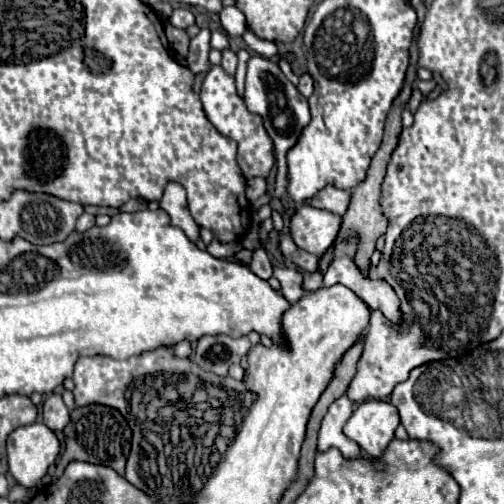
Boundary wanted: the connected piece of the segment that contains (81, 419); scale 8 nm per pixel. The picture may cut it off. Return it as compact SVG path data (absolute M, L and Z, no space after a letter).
M96 403L76 407L70 413L70 423L64 427L64 435L66 435L66 449L58 463L58 475L70 461L88 461L88 463L112 467L120 475L124 473L126 457L130 453L132 431L128 427L128 421L122 417L122 413L118 409L112 409L106 405L96 405Z

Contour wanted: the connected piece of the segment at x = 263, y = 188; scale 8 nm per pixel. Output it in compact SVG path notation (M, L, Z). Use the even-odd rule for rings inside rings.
M255 177L247 182L246 197L249 201L255 201L267 191L267 185L264 178Z

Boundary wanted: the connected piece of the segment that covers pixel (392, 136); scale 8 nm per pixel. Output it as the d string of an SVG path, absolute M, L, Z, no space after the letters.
M414 40L410 47L410 67L406 71L406 81L404 81L404 87L400 91L400 95L396 97L390 113L388 113L388 119L386 119L386 129L384 129L384 139L382 139L382 145L378 149L378 153L372 157L372 163L370 163L370 169L368 169L368 175L366 179L356 185L352 189L352 197L350 197L350 205L348 205L348 211L342 215L342 223L337 241L343 241L348 237L348 232L358 233L360 235L360 245L358 245L358 253L354 257L356 265L368 273L368 261L370 261L370 255L374 251L374 243L380 235L384 235L386 231L386 225L388 225L388 219L384 217L384 211L380 207L380 189L382 189L382 181L384 181L384 173L386 173L386 165L390 161L390 155L392 151L396 149L398 145L398 137L400 137L400 131L402 131L402 119L400 119L400 113L404 111L404 107L408 105L408 99L410 99L410 93L412 93L412 83L416 81L416 69L418 69L419 51L417 48L417 42Z

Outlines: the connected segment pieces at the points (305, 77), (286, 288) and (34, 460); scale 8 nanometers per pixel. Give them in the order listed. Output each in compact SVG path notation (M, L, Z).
M306 71L300 73L300 79L298 79L296 89L298 89L304 97L310 97L310 95L312 95L312 91L314 91L314 83L312 83L312 77L310 77Z
M278 267L274 269L274 277L278 277L280 281L280 287L282 287L282 295L290 301L290 303L296 303L300 297L306 295L306 289L304 289L304 279L302 279L302 273L298 269L286 269L286 267Z
M44 423L14 429L6 441L12 477L24 485L38 485L60 453L60 441Z

